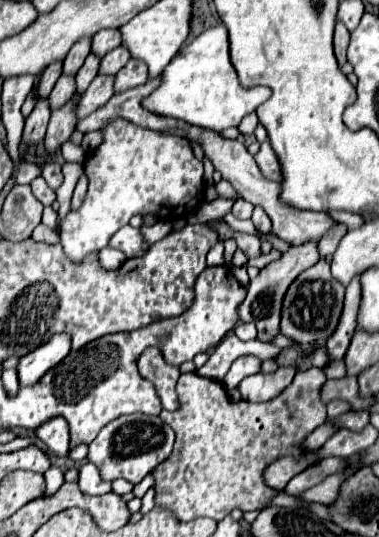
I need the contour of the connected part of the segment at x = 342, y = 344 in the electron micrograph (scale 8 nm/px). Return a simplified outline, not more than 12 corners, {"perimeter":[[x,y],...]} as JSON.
{"perimeter":[[349,282],[343,318],[327,340],[335,360],[343,360],[355,334],[361,282]]}

